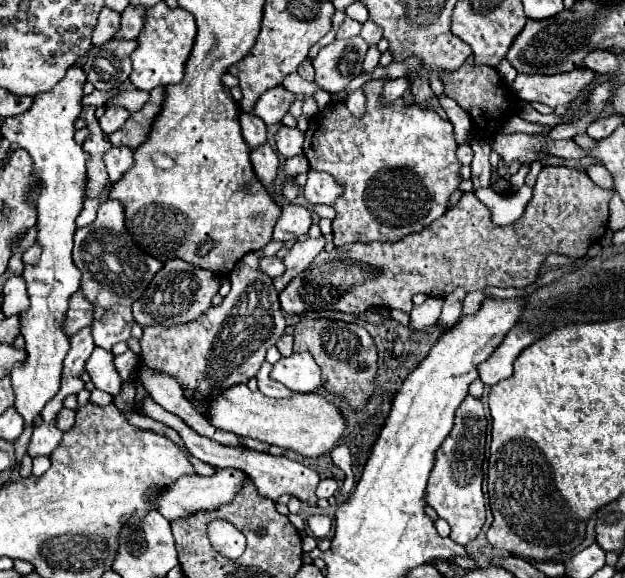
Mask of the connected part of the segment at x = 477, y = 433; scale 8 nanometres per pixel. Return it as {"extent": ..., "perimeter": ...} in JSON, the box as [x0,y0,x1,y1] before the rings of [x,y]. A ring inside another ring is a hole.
{"extent":[429,396,487,546],"perimeter":[[[467,396],[457,410],[455,426],[437,450],[433,474],[429,476],[429,506],[433,506],[439,518],[451,526],[451,538],[465,546],[477,538],[485,524],[485,500],[483,500],[483,458],[485,458],[487,420],[481,400]]]}

